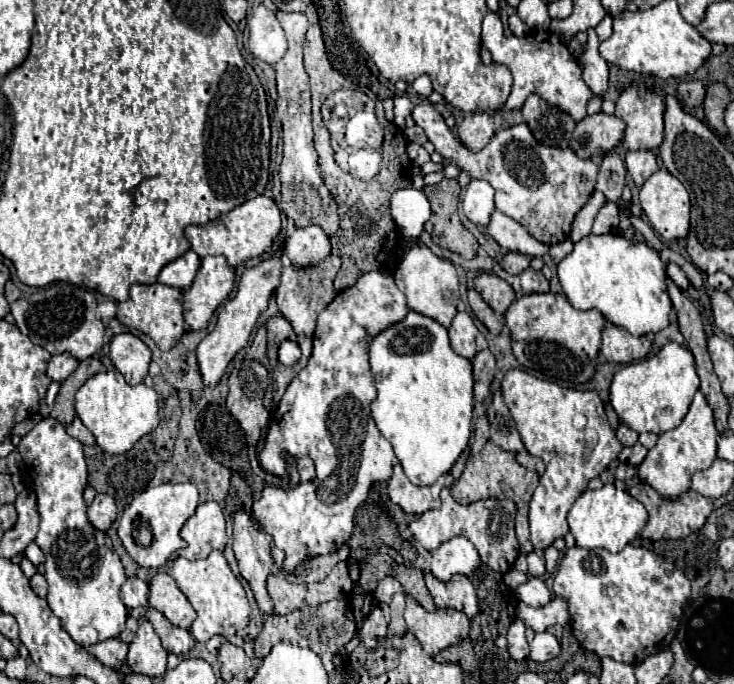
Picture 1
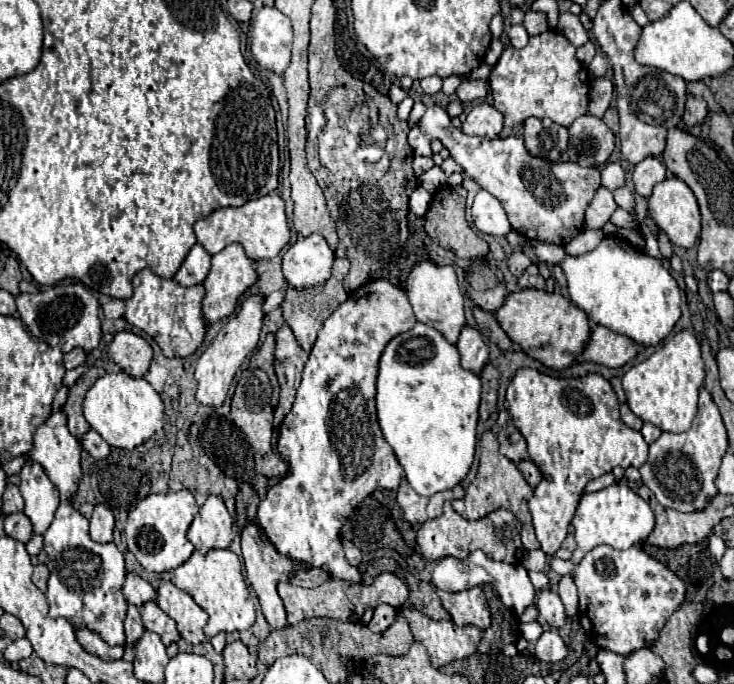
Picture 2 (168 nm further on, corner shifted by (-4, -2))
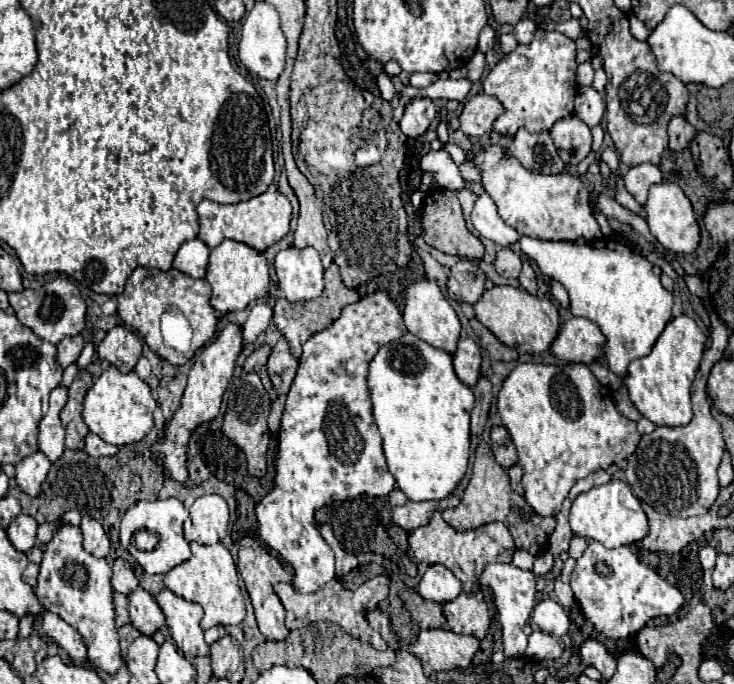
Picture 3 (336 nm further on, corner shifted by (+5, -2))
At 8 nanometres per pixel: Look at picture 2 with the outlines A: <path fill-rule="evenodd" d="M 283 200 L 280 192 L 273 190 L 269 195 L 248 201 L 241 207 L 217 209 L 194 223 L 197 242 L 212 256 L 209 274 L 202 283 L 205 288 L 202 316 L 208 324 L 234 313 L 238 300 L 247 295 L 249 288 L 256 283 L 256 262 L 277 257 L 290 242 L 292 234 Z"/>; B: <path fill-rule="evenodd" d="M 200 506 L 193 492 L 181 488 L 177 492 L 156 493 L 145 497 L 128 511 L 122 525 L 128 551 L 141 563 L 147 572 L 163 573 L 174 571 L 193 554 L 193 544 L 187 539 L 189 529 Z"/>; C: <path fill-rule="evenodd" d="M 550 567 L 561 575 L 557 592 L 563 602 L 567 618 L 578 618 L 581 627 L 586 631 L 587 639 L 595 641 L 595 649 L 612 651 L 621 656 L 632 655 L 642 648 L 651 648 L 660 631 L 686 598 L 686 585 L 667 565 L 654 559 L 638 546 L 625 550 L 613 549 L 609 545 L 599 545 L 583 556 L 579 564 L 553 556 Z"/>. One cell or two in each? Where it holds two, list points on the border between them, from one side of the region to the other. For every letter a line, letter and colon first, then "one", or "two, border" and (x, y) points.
A: two, border (212, 256), (227, 244), (237, 242), (244, 250), (244, 254), (255, 262)
B: one
C: two, border (562, 576), (568, 575), (576, 587), (577, 616)

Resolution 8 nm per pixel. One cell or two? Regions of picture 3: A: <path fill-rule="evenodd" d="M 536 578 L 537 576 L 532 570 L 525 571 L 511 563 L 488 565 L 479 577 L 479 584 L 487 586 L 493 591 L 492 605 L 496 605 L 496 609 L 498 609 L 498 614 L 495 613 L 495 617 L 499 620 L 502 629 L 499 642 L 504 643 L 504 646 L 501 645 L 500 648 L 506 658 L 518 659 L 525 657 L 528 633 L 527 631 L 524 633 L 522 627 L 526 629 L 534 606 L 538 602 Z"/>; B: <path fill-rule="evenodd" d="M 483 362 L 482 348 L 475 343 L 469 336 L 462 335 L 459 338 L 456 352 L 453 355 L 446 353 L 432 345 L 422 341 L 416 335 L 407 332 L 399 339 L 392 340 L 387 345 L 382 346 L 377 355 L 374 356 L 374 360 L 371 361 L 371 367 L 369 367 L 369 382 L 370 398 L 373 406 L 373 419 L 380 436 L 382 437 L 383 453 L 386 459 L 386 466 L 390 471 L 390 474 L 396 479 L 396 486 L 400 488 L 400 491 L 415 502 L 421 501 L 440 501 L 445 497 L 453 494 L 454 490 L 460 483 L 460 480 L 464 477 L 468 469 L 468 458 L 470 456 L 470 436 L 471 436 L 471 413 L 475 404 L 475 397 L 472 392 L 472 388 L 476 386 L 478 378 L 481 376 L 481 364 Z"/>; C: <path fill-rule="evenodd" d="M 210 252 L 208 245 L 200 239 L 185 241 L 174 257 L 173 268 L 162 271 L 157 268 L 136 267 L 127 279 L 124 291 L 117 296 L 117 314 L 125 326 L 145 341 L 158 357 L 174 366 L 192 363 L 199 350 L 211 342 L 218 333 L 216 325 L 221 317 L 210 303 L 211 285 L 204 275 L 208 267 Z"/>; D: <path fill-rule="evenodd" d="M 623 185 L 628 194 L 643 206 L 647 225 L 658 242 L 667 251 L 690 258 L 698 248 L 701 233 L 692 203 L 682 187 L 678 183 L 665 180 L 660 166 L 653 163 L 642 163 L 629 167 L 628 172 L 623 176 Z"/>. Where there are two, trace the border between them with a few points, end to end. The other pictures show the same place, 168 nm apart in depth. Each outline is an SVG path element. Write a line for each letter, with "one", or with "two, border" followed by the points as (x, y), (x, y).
A: one
B: two, border (453, 355), (452, 368), (455, 375), (461, 382), (471, 388)
C: two, border (173, 268), (177, 268), (194, 278), (204, 278)
D: two, border (664, 180), (654, 183), (649, 188), (643, 205)

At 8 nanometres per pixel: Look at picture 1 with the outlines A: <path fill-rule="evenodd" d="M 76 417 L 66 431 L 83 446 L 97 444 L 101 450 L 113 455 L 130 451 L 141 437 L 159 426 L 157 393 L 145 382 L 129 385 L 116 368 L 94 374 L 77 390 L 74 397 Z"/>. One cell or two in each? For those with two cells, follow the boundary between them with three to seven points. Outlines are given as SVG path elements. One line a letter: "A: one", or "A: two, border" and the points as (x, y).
A: two, border (76, 415), (94, 436), (96, 443)

